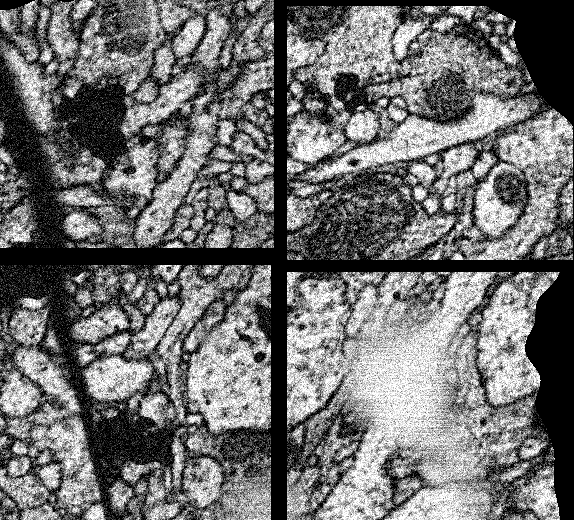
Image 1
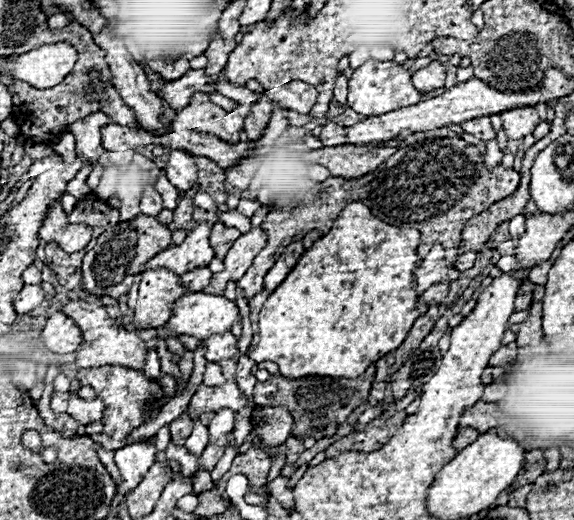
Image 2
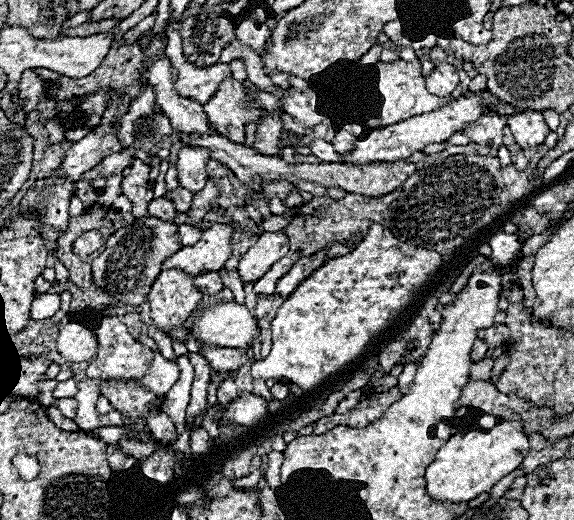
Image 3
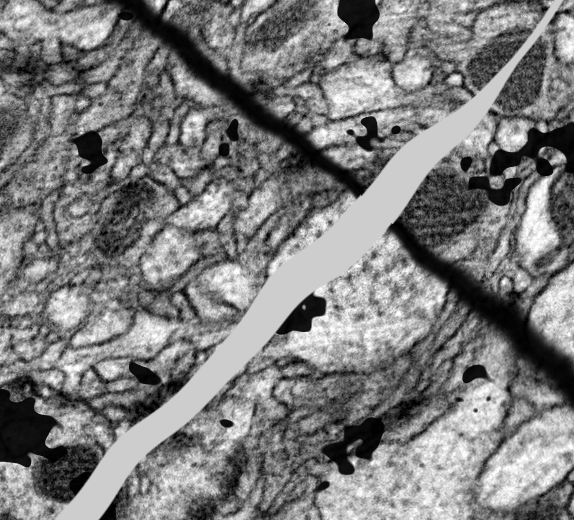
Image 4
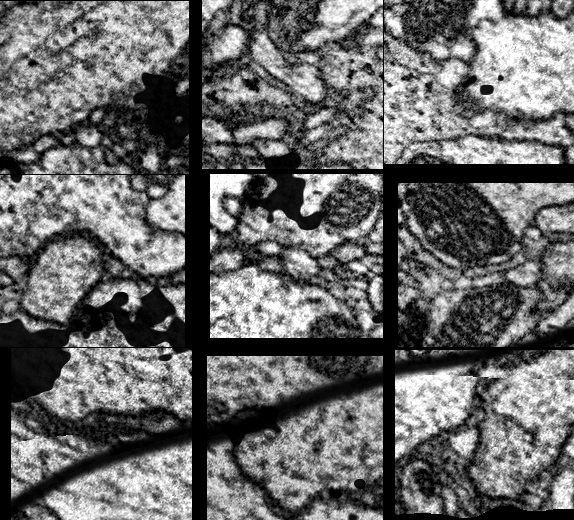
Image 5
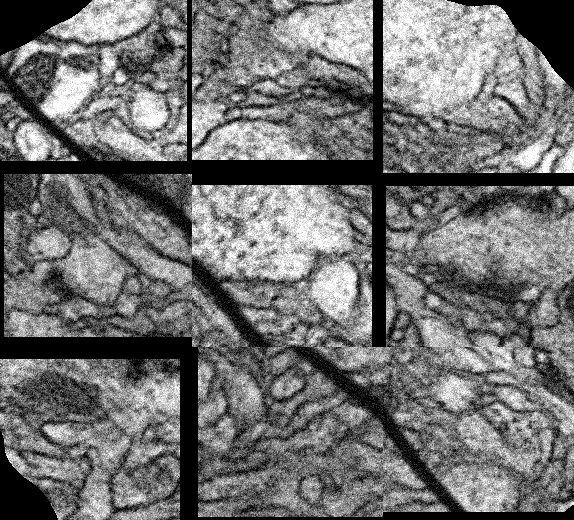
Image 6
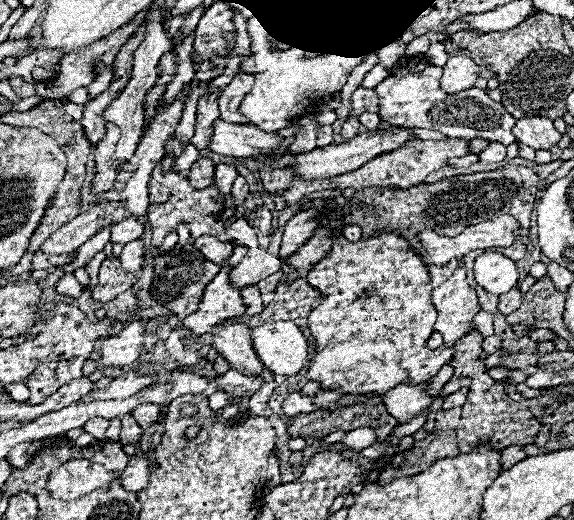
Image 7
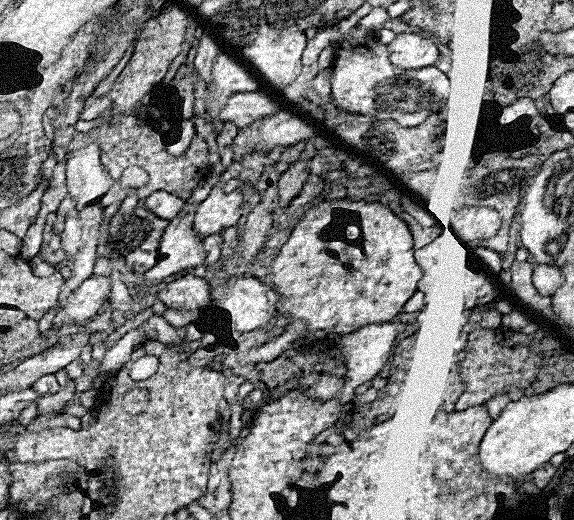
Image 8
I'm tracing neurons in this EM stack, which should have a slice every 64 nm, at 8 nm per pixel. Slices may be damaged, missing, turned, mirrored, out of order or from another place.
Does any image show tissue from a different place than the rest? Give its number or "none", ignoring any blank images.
5

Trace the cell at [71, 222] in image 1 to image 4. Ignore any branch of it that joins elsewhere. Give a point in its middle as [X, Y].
[194, 133]

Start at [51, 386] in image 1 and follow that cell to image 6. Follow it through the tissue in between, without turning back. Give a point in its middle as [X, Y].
[446, 354]

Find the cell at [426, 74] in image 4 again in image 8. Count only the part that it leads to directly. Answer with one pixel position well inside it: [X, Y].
[410, 50]

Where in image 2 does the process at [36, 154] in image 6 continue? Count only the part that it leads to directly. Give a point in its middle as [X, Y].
[520, 123]

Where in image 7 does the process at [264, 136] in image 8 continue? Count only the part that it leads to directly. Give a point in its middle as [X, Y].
[320, 164]

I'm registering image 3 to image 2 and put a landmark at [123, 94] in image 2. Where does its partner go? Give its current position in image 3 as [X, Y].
[155, 86]

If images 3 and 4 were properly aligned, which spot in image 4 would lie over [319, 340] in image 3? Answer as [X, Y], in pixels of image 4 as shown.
[331, 325]

